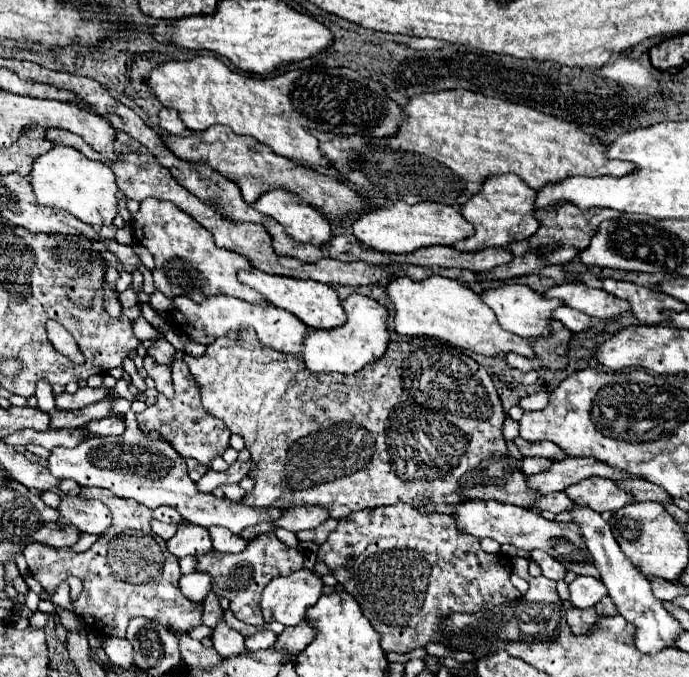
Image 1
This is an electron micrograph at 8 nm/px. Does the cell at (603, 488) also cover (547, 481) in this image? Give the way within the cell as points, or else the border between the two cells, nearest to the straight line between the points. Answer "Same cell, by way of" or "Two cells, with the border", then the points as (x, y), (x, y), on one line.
Two cells, with the border (564, 492), (567, 487), (591, 477), (604, 477), (618, 482)

